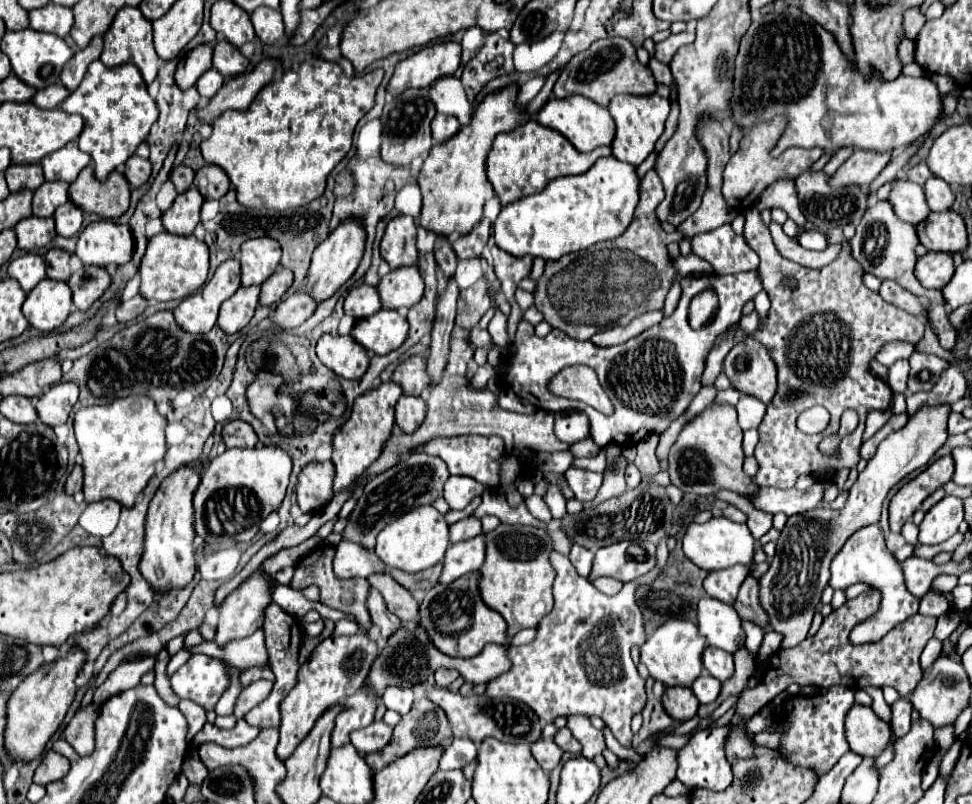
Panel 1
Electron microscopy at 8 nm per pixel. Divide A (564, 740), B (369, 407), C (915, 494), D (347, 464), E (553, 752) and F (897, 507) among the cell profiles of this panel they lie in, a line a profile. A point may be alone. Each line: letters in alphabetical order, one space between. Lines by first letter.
A
B D
C F
E

